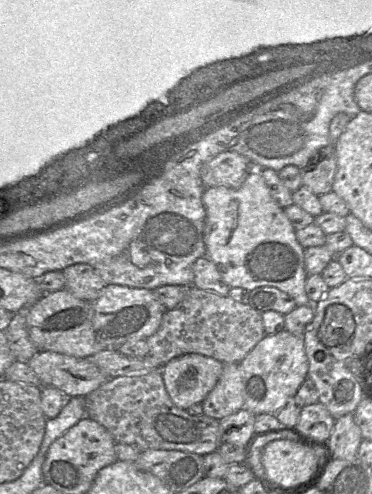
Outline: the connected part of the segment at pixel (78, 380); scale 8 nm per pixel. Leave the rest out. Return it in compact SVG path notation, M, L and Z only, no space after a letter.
M39 351L28 362L42 386L55 387L66 397L85 397L108 379L88 358Z

